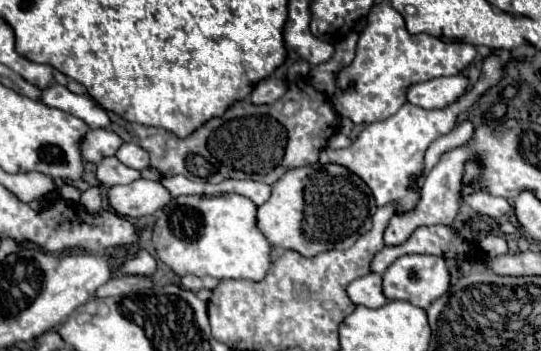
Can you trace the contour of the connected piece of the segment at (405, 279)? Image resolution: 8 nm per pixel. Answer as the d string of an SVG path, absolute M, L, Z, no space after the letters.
M402 255L398 257L382 275L384 279L384 295L388 299L402 299L416 307L426 309L432 301L440 299L450 287L450 273L446 261L434 255Z

